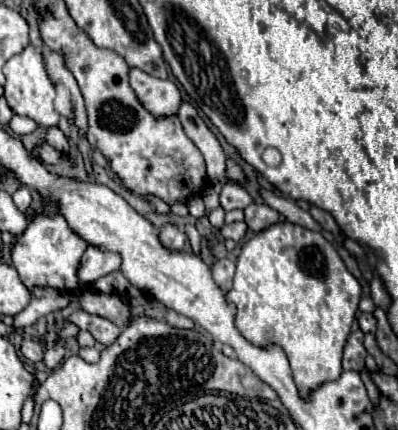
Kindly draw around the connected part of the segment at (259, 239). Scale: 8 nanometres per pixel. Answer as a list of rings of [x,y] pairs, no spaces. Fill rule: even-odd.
[[[278,223],[256,233],[242,245],[242,253],[236,261],[234,285],[226,293],[226,299],[236,305],[236,327],[244,339],[256,347],[278,345],[284,349],[298,385],[298,393],[302,399],[308,399],[308,395],[322,383],[336,381],[340,377],[342,349],[350,335],[360,295],[360,283],[346,269],[336,247],[328,243],[322,233],[314,233],[292,223]]]

